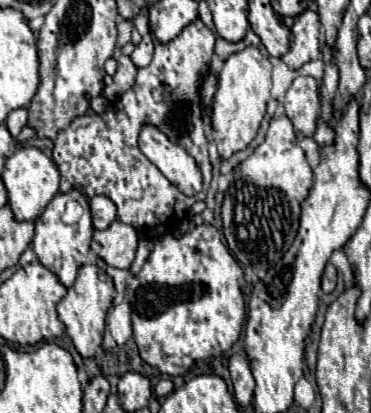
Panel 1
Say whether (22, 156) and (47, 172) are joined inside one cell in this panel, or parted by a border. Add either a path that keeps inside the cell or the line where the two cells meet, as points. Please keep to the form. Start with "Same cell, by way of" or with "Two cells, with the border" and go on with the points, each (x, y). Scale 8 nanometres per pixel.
Same cell, by way of (40, 174)

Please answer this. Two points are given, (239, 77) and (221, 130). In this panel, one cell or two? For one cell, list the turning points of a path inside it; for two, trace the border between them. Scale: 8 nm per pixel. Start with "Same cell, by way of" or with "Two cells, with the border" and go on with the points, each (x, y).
Same cell, by way of (239, 114), (223, 120)

